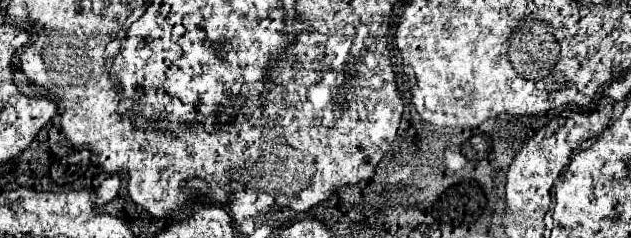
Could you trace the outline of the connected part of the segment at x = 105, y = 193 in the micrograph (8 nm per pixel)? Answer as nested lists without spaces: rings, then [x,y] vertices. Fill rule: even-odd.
[[[110,175],[96,191],[96,205],[106,205],[116,197],[120,189],[120,175]]]

